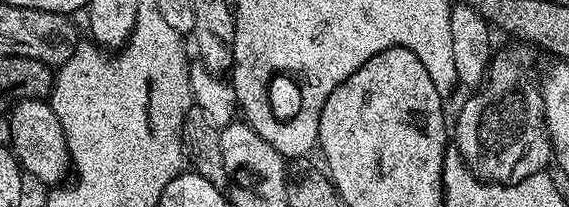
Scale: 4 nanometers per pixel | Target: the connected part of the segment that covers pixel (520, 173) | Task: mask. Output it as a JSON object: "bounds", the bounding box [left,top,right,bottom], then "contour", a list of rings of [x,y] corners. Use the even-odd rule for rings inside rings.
{"bounds":[452,47,552,184],"contour":[[[518,47],[522,48],[506,48],[503,52],[493,53],[485,80],[477,90],[469,93],[470,97],[463,102],[458,112],[458,121],[452,124],[453,147],[466,160],[474,175],[487,184],[519,184],[524,178],[532,178],[532,174],[546,172],[552,164],[550,131],[546,129],[540,72],[534,69],[534,56],[526,49],[529,47]]]}

